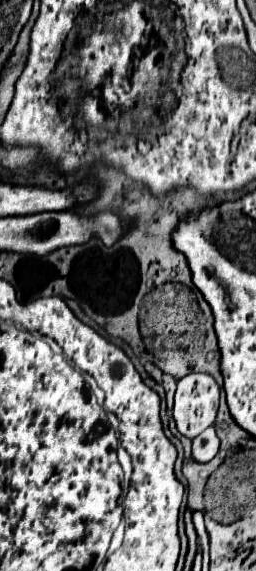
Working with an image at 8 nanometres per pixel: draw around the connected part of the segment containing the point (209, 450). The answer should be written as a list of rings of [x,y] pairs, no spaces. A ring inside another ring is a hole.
[[[213,427],[205,429],[199,437],[193,439],[193,459],[197,463],[209,463],[219,451],[219,437]]]

